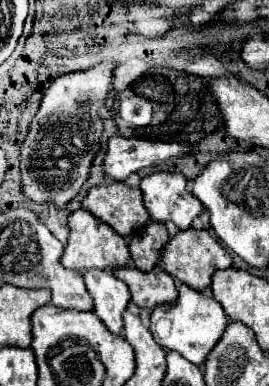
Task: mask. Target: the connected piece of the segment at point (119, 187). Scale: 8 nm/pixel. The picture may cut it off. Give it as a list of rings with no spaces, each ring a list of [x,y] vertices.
[[[118,181],[92,187],[82,205],[122,237],[142,231],[150,221],[142,201],[142,191],[130,189],[126,183]]]

